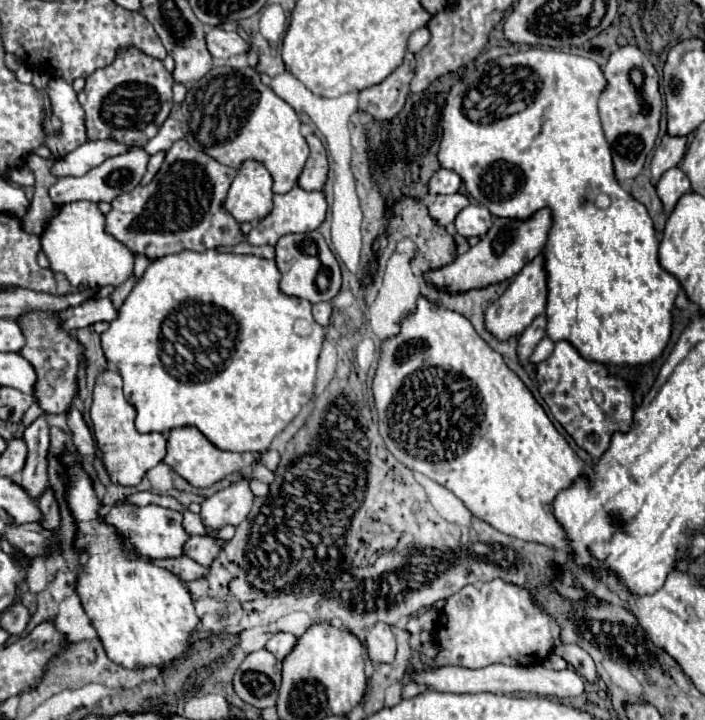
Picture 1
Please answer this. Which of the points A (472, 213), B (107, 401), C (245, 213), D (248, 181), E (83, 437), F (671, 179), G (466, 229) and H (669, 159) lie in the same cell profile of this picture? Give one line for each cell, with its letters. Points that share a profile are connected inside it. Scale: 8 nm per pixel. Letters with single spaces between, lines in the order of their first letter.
A G
B
C D
E
F
H

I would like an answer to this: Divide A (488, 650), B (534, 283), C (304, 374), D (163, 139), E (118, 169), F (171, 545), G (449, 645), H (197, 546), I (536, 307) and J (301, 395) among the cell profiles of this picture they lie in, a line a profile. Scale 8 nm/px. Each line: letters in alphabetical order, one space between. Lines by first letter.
A G
B I
C J
D
E
F
H

